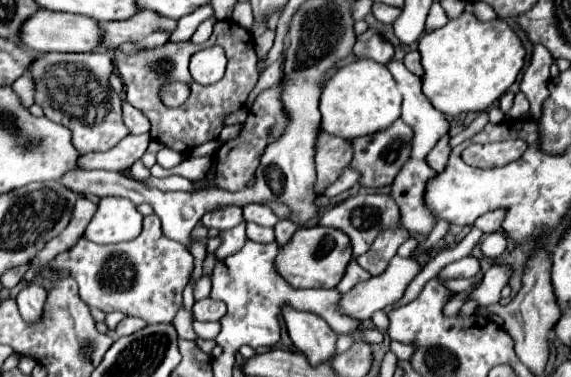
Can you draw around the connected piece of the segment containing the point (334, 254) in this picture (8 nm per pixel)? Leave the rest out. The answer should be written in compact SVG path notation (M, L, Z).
M319 225L299 227L295 235L285 243L285 247L279 247L275 269L295 289L333 289L341 281L341 275L345 273L345 263L349 263L349 259L349 237L345 233Z

